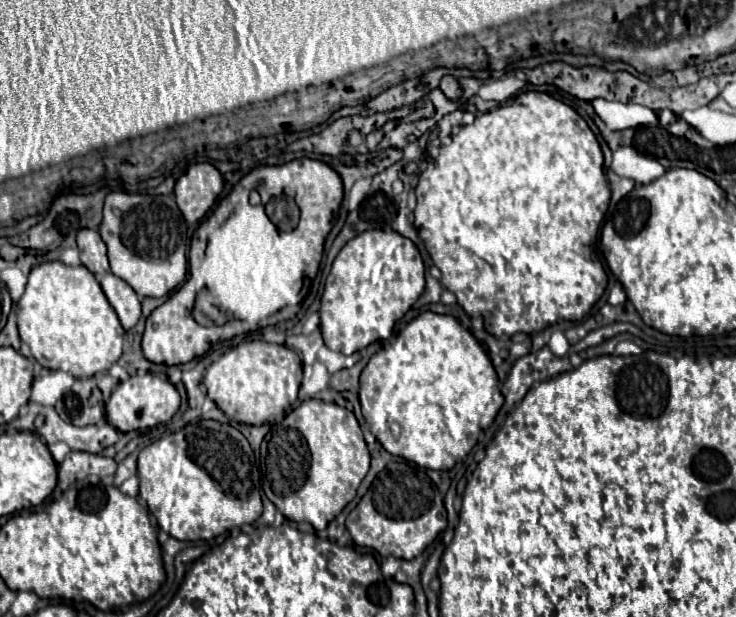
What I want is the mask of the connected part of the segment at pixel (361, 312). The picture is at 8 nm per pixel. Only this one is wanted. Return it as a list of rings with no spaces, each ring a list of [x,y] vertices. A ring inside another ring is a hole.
[[[373,229],[357,234],[341,248],[325,280],[325,306],[321,298],[319,308],[325,344],[335,352],[353,354],[377,340],[389,338],[395,322],[417,302],[423,288],[423,260],[409,238],[392,229]]]

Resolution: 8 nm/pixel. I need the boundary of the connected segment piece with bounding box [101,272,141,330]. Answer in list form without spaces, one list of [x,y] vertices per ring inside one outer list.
[[[107,272],[101,278],[101,286],[103,286],[103,292],[105,292],[107,300],[115,308],[123,328],[131,330],[141,318],[141,302],[137,298],[137,294],[133,292],[133,288],[111,272]]]

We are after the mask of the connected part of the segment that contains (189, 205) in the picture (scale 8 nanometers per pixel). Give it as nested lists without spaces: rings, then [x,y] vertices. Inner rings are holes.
[[[193,164],[175,184],[179,210],[189,224],[199,222],[223,190],[223,176],[213,164]]]

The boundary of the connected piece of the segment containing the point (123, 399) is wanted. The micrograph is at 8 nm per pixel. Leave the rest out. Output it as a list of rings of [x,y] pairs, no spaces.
[[[147,372],[131,376],[129,380],[121,382],[115,388],[115,392],[111,394],[111,398],[107,402],[107,420],[121,432],[153,428],[157,424],[169,422],[175,416],[175,412],[179,410],[179,404],[181,404],[181,396],[167,377],[164,375],[153,376]]]

